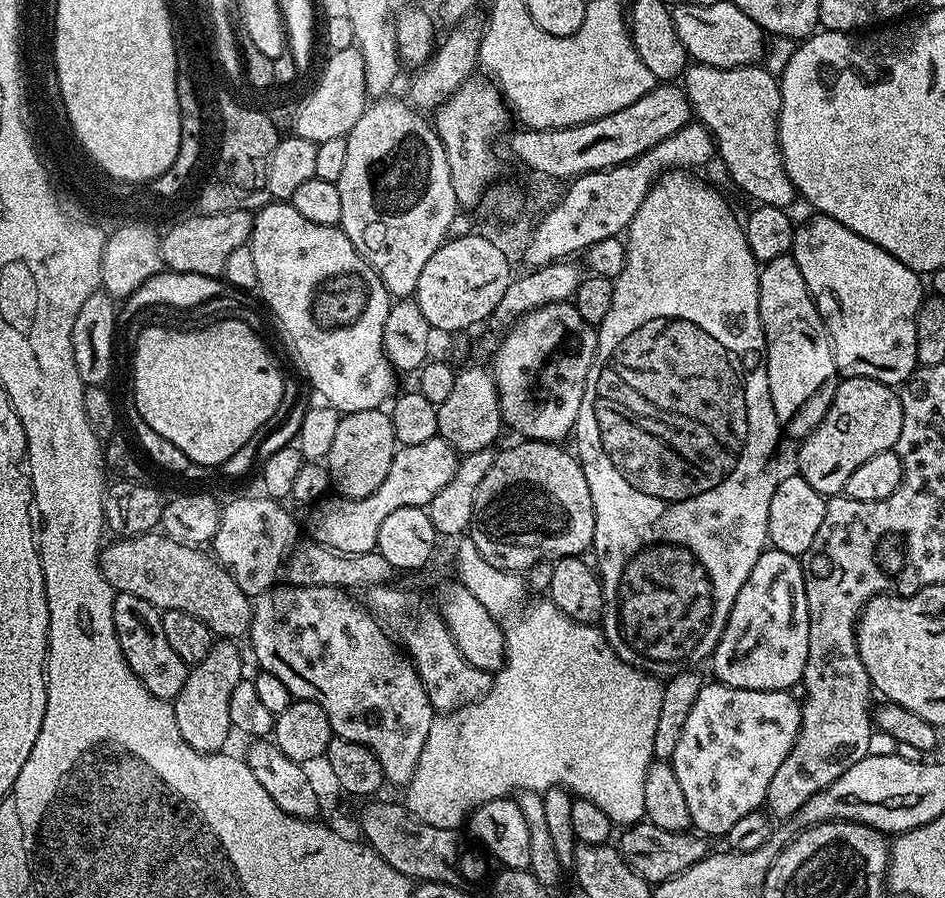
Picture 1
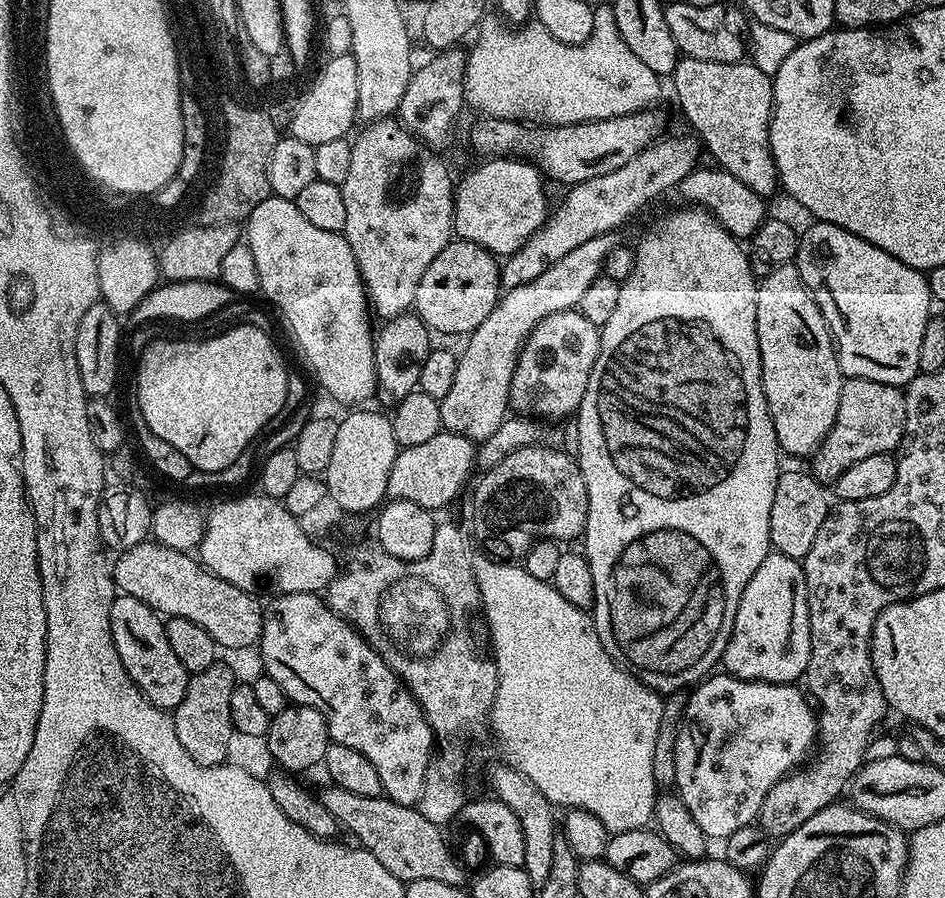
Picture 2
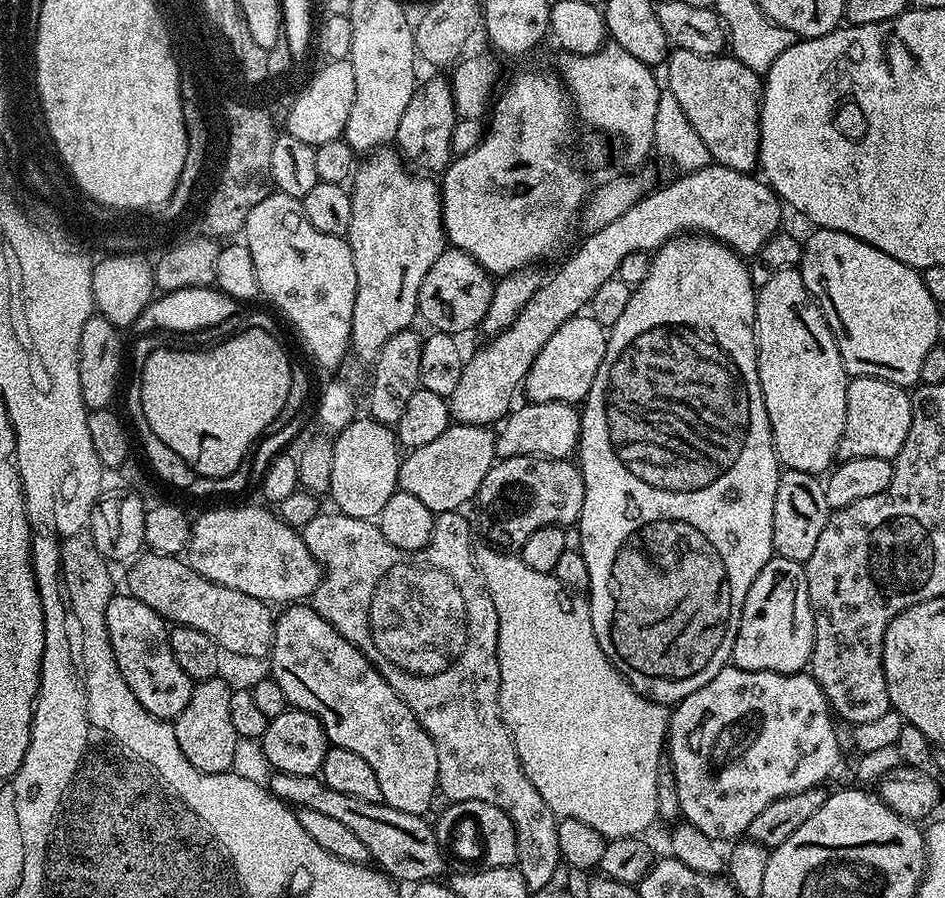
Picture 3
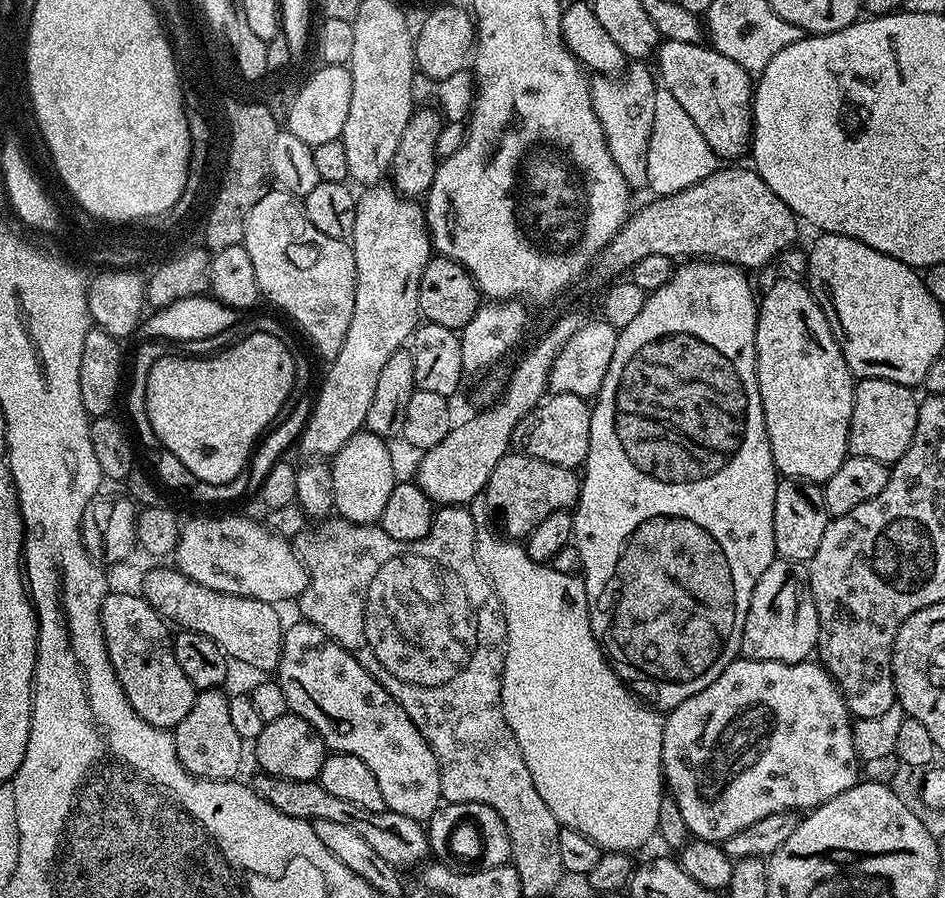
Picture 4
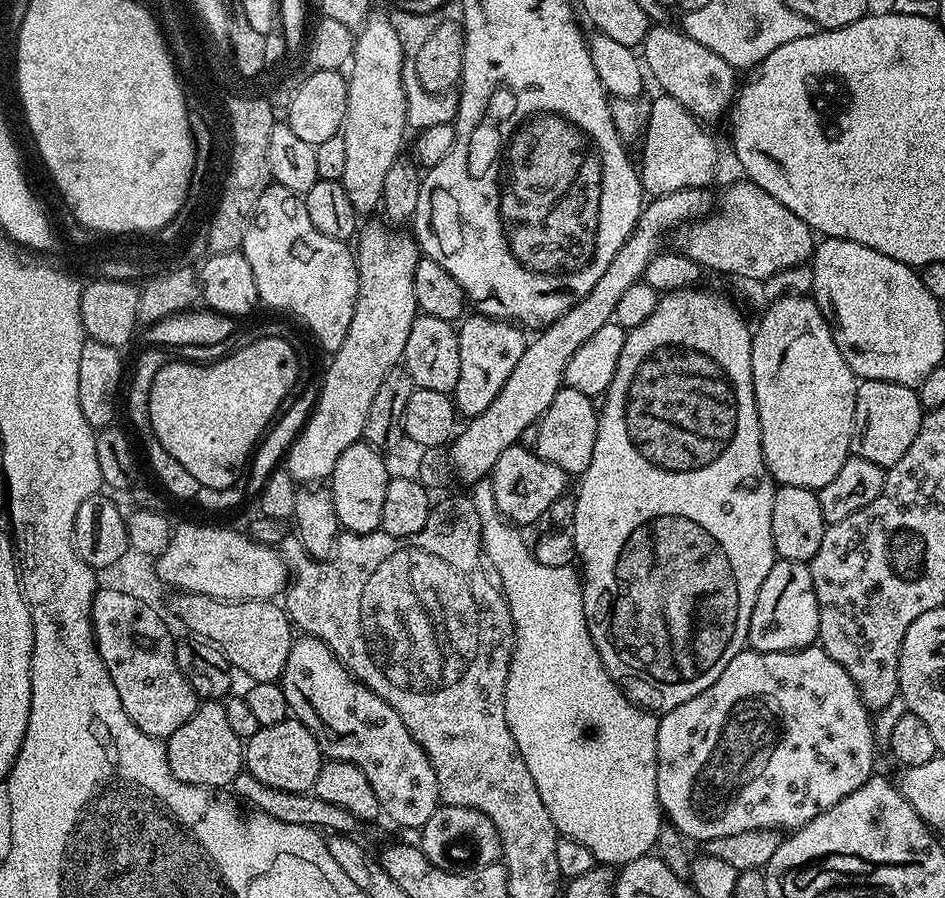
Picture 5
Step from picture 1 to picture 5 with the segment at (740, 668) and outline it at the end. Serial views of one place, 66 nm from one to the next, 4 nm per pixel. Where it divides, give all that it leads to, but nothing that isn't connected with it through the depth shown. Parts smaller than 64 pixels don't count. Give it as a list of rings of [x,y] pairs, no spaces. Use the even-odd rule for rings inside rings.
[[[781,560],[766,574],[766,582],[758,590],[754,610],[750,614],[747,647],[753,652],[793,652],[810,648],[820,635],[818,598],[814,594],[814,582],[803,560]]]

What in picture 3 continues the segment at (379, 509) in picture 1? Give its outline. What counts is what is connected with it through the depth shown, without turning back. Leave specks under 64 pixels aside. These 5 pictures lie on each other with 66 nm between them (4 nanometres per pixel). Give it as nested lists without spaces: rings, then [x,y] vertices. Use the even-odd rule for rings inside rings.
[[[449,423],[447,430],[440,437],[434,438],[427,446],[411,449],[400,461],[399,491],[412,494],[428,507],[434,514],[442,512],[458,512],[465,506],[467,500],[477,499],[486,474],[496,463],[496,432],[491,427],[482,424]]]

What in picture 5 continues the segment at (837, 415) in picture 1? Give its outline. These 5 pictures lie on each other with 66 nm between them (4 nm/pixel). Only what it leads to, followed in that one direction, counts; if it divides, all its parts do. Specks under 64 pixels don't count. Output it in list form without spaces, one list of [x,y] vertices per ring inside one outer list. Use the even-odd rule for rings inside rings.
[[[860,380],[856,386],[852,452],[866,458],[866,462],[874,462],[879,468],[893,468],[898,458],[910,450],[910,442],[914,442],[918,434],[925,411],[915,387],[885,380]]]

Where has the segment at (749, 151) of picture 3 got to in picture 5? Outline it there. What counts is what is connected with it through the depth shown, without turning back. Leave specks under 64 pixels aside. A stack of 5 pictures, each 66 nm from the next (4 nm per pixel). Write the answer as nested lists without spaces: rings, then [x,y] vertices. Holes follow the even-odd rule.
[[[660,22],[649,27],[642,45],[642,60],[647,75],[649,72],[660,83],[658,88],[661,93],[677,99],[698,121],[716,120],[723,112],[725,115],[731,109],[738,91],[737,69],[714,51],[702,46],[701,42],[688,37],[679,27],[668,26]]]

